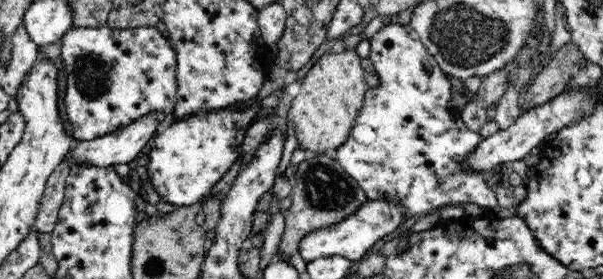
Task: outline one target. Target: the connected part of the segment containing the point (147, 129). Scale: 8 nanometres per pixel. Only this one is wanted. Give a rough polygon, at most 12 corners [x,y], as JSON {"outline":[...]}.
{"outline":[[165,115],[91,141],[72,141],[71,166],[133,165]]}

